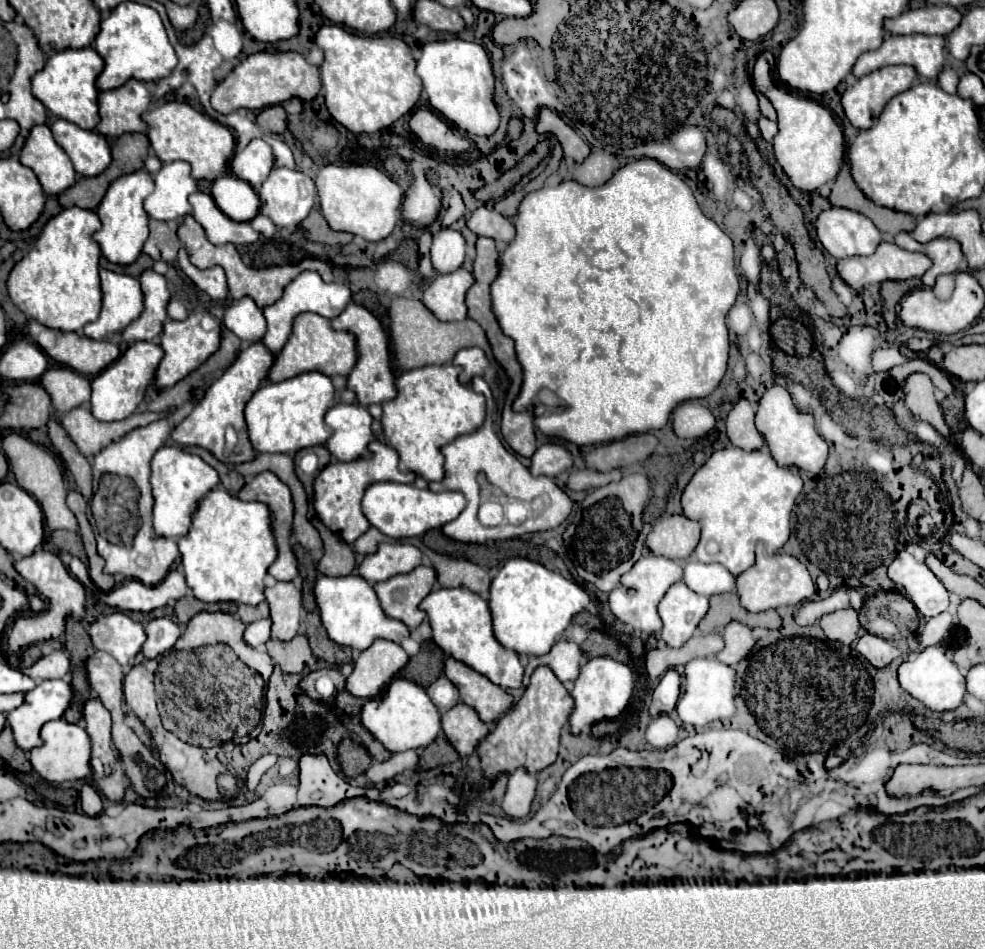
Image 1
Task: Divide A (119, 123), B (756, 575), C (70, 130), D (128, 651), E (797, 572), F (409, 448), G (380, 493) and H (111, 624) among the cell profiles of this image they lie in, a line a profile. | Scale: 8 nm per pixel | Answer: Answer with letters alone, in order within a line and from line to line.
A
B E
C
D H
F
G

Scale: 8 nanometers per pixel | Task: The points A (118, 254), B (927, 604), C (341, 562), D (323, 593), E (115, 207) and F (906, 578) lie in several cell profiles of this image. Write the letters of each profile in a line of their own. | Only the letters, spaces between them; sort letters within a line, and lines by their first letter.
A E
B F
C
D

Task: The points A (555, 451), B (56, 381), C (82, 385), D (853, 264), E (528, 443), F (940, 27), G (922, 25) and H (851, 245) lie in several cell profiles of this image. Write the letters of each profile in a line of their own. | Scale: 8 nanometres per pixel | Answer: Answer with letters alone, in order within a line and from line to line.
A
B C
D
E
F G
H

